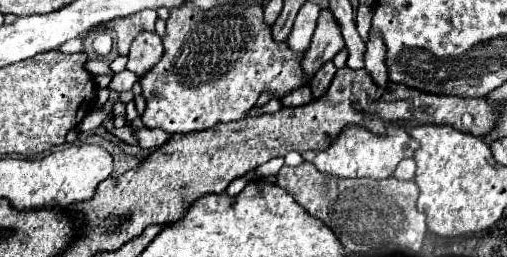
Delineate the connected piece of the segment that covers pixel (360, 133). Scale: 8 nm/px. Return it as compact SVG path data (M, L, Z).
M346 126L344 132L332 142L332 146L324 152L304 152L304 160L312 162L322 174L338 176L338 178L374 178L384 180L390 178L404 158L412 158L418 150L418 142L402 128L402 126L388 126L386 136L374 136L362 126Z

